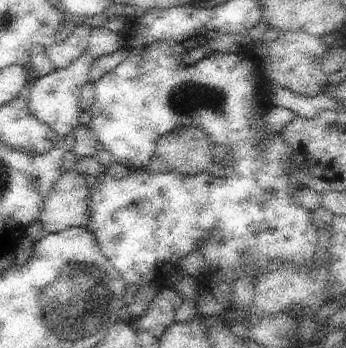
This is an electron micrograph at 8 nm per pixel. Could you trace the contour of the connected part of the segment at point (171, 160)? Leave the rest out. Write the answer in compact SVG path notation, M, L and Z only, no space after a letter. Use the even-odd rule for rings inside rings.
M190 126L190 128L176 128L172 132L162 135L158 141L156 156L149 160L146 170L150 175L156 174L176 174L181 176L195 176L208 174L214 178L225 178L228 176L228 168L224 162L215 162L214 148L216 142L214 138L204 132L198 126Z

